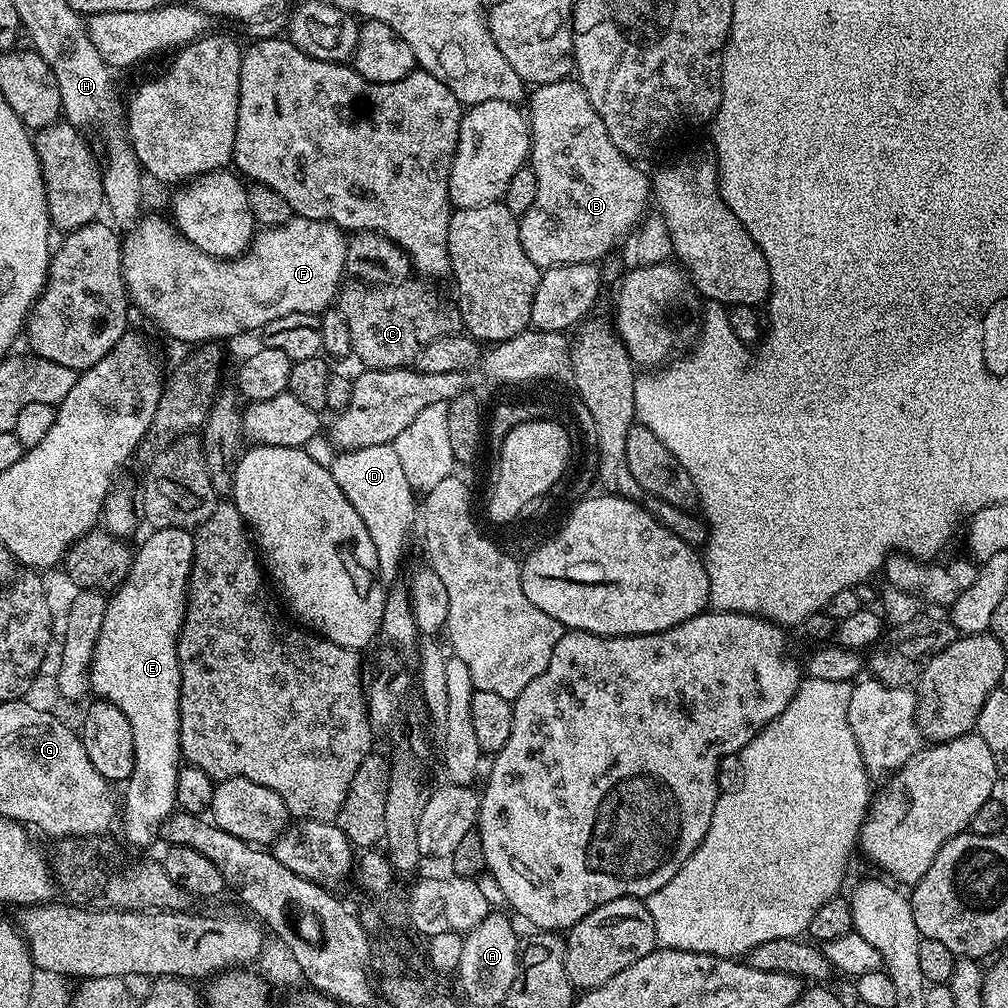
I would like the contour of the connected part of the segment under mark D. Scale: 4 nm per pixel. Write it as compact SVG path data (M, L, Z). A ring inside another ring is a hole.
M392 444L347 449L338 455L330 464L332 477L366 524L378 556L381 582L386 588L391 587L399 581L403 543L416 520L416 494L408 484Z

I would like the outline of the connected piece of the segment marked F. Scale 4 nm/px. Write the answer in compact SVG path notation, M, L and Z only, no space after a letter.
M145 215L139 221L138 227L132 230L137 230L137 232L132 232L129 236L125 235L122 240L122 270L124 271L124 284L128 287L128 299L135 307L137 304L166 335L173 336L174 339L181 340L184 344L199 346L205 342L225 342L224 340L230 339L231 336L240 336L243 332L254 331L255 328L256 331L263 330L270 322L274 322L274 318L286 318L286 314L323 313L337 299L342 287L342 281L346 276L344 263L346 262L346 250L348 249L348 236L344 229L334 226L330 222L293 215L292 220L285 224L261 227L256 235L252 237L252 245L236 259L220 260L217 256L211 256L202 250L198 250L189 240L180 235L177 227L169 219L166 219L166 221L160 216L147 216Z

